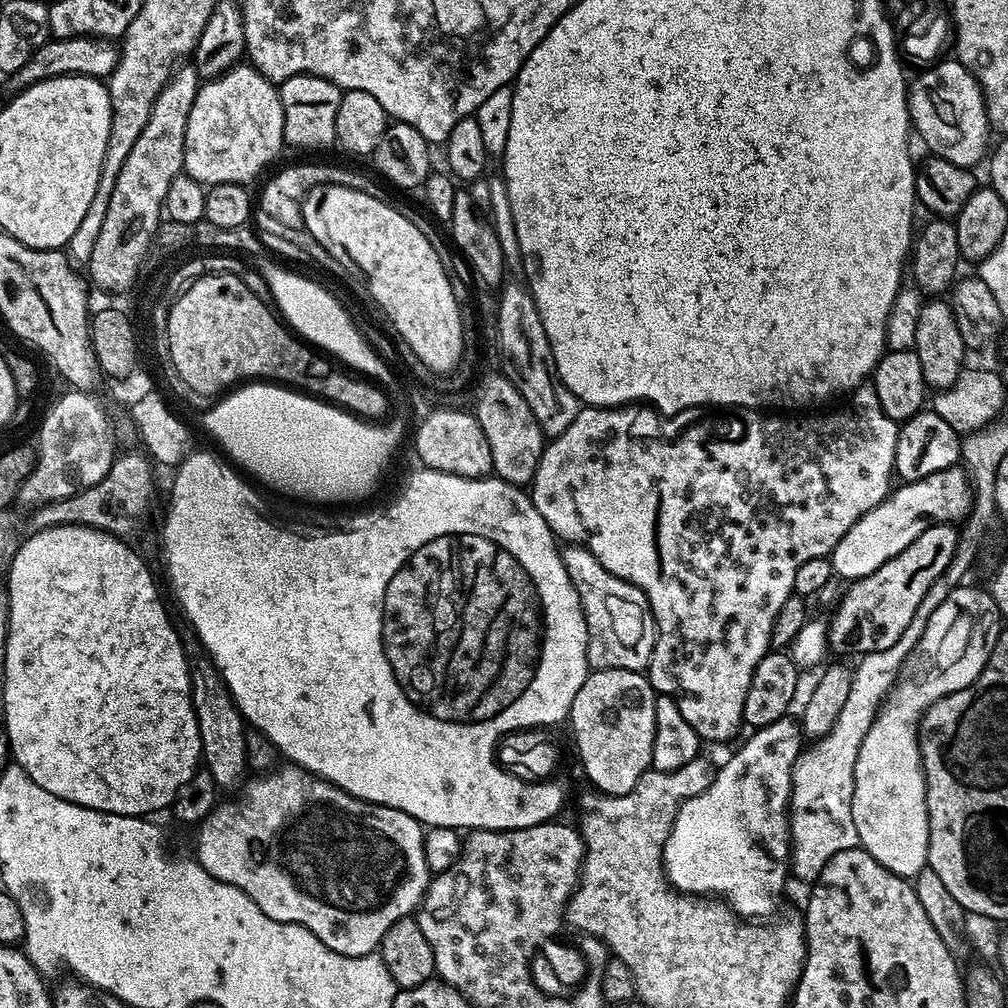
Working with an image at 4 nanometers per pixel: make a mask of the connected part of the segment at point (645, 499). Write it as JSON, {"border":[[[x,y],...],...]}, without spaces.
{"border":[[[861,386],[851,393],[848,408],[844,408],[841,412],[836,412],[833,416],[820,416],[814,418],[814,426],[818,432],[804,432],[802,426],[798,426],[796,420],[780,419],[778,426],[774,432],[780,432],[780,442],[782,436],[784,440],[790,438],[788,442],[796,440],[796,460],[792,460],[790,452],[788,452],[788,464],[780,466],[780,476],[762,476],[762,470],[752,470],[750,466],[742,466],[742,454],[740,454],[740,462],[736,458],[736,414],[724,414],[726,416],[700,416],[696,420],[696,424],[660,424],[661,417],[655,411],[644,410],[648,412],[632,412],[628,410],[609,410],[607,408],[594,408],[591,406],[581,407],[580,413],[574,418],[574,422],[570,422],[570,426],[566,426],[566,430],[561,436],[549,439],[547,441],[544,453],[540,459],[540,465],[536,471],[536,476],[532,479],[530,485],[530,495],[534,506],[538,510],[538,514],[542,514],[542,518],[550,526],[550,530],[561,541],[567,542],[572,546],[579,546],[590,550],[590,554],[594,554],[594,558],[598,558],[598,562],[602,562],[602,566],[606,566],[606,570],[610,570],[610,574],[614,574],[618,578],[622,578],[626,582],[630,582],[634,586],[638,586],[644,591],[644,597],[648,600],[648,605],[652,608],[652,617],[656,620],[656,645],[652,651],[652,657],[646,669],[648,681],[652,683],[652,687],[656,689],[661,696],[671,696],[675,698],[678,710],[682,710],[682,718],[686,718],[686,722],[690,722],[690,726],[700,735],[701,741],[708,740],[728,740],[735,734],[744,724],[744,707],[746,706],[746,694],[750,690],[750,682],[754,678],[754,670],[758,666],[758,662],[762,662],[762,658],[768,655],[770,651],[771,632],[774,630],[775,619],[778,618],[779,610],[782,609],[783,603],[794,594],[792,588],[796,584],[796,575],[799,574],[800,568],[807,566],[811,560],[820,560],[831,557],[832,551],[838,546],[838,542],[842,542],[844,535],[850,530],[850,526],[854,526],[854,522],[858,522],[858,518],[865,516],[870,510],[874,510],[874,506],[878,506],[890,495],[890,489],[893,487],[894,469],[896,466],[896,437],[898,435],[897,421],[891,420],[886,414],[886,410],[882,410],[882,402],[878,402],[878,394],[875,387]]]}

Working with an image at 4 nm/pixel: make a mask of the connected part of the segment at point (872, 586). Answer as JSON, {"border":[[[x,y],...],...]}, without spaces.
{"border":[[[932,524],[906,550],[902,550],[902,554],[886,562],[874,574],[849,583],[848,593],[845,591],[835,605],[836,617],[830,620],[831,649],[834,652],[863,654],[894,646],[894,642],[902,638],[902,630],[906,630],[910,618],[914,618],[918,600],[922,600],[922,592],[927,592],[926,586],[930,586],[930,580],[946,570],[946,562],[950,562],[952,557],[950,550],[956,549],[957,539],[958,532],[952,524]]]}

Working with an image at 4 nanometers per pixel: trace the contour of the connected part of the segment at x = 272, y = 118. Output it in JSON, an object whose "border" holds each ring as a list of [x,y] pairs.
{"border":[[[240,62],[222,75],[205,79],[201,83],[190,110],[190,118],[186,122],[184,172],[190,178],[205,186],[247,185],[248,180],[254,179],[284,147],[284,115],[277,85],[265,78],[255,66]]]}

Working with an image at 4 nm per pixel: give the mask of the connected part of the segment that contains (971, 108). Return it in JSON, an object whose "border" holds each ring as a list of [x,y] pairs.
{"border":[[[955,58],[941,59],[921,72],[916,81],[911,81],[908,94],[908,113],[915,135],[917,132],[924,139],[933,157],[959,168],[975,169],[975,164],[990,152],[988,111],[980,83]]]}

